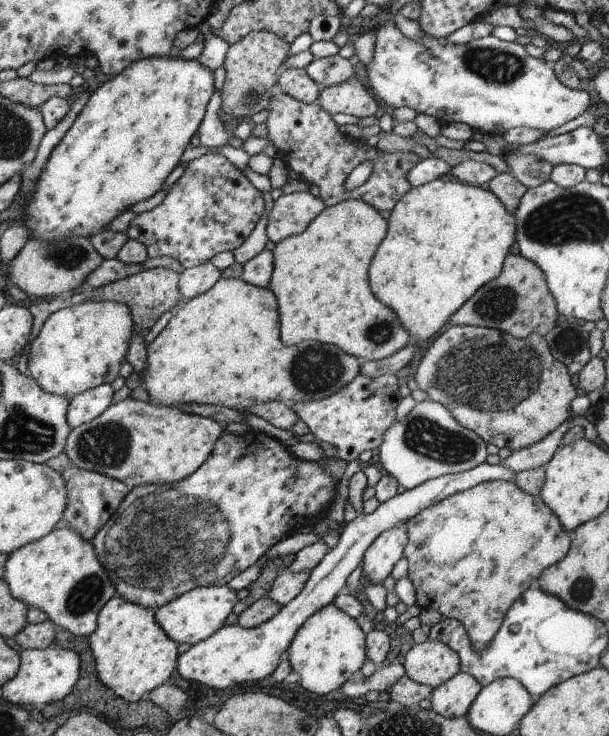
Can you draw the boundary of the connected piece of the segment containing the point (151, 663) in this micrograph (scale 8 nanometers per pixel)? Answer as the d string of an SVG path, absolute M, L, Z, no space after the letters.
M111 597L99 610L95 630L88 636L89 648L95 660L97 678L125 702L137 702L154 688L161 686L176 668L177 645L154 619L154 610L139 608L121 597Z

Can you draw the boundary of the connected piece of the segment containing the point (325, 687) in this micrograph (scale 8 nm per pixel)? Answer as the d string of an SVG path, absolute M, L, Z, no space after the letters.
M333 604L325 605L299 627L283 657L287 658L291 673L305 690L327 694L331 690L339 690L351 674L363 666L366 658L365 635L354 618Z

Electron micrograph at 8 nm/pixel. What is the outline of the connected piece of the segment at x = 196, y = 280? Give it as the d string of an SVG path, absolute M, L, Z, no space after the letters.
M206 261L178 274L177 290L185 300L191 299L209 290L220 277L220 271L211 262Z

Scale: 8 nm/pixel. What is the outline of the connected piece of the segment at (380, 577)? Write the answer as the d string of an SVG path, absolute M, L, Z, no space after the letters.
M396 525L379 533L365 549L361 559L360 576L365 584L379 584L389 576L395 562L403 556L407 537L405 525Z

